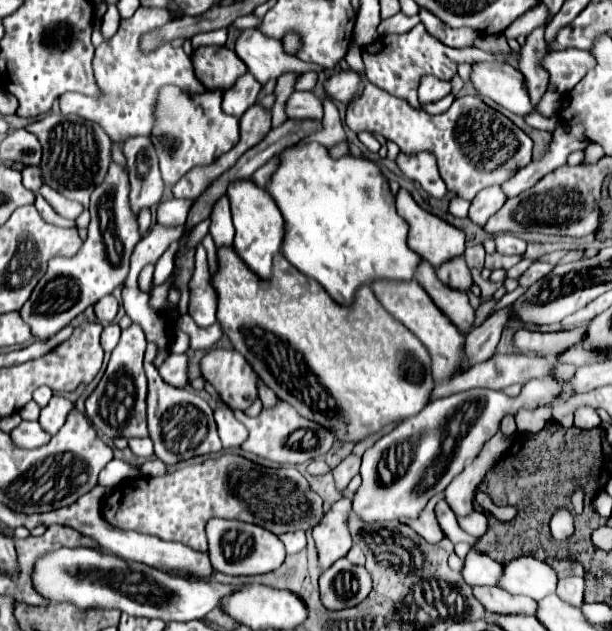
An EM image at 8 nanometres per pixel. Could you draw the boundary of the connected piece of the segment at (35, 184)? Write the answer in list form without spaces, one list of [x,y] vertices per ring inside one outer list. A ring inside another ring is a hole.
[[[25,167],[23,171],[23,185],[27,187],[27,189],[31,189],[33,193],[39,193],[39,189],[41,189],[41,177],[39,177],[39,169],[37,167]]]

